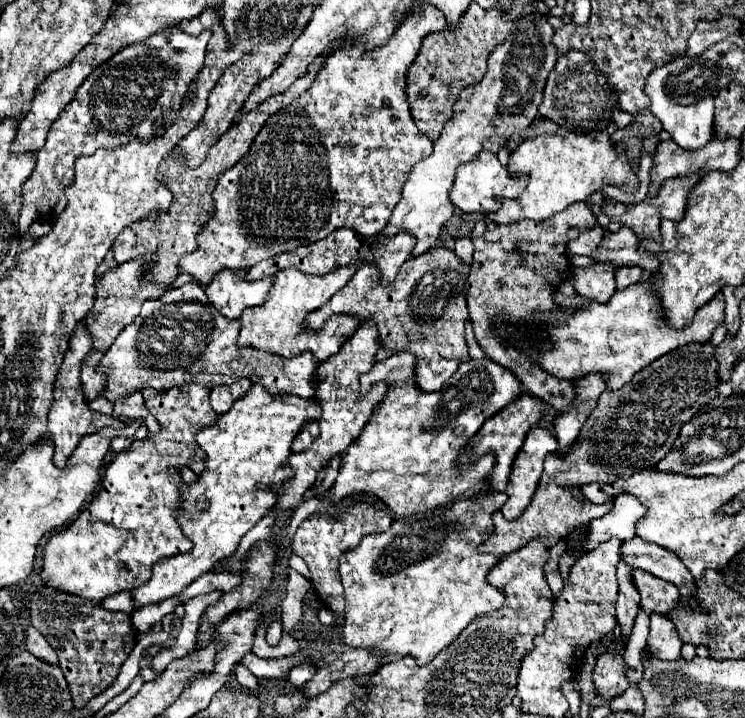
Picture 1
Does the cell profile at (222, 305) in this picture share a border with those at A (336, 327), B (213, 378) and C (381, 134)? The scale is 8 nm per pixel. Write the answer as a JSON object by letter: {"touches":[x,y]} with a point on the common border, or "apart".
{"A":{"touches":[258,304]},"B":{"touches":[216,308]},"C":{"touches":[220,273]}}

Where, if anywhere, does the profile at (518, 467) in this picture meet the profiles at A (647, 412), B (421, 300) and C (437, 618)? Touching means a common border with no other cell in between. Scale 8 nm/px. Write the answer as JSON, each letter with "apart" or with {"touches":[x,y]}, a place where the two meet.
{"A":{"touches":[532,496]},"B":"apart","C":{"touches":[505,501]}}

